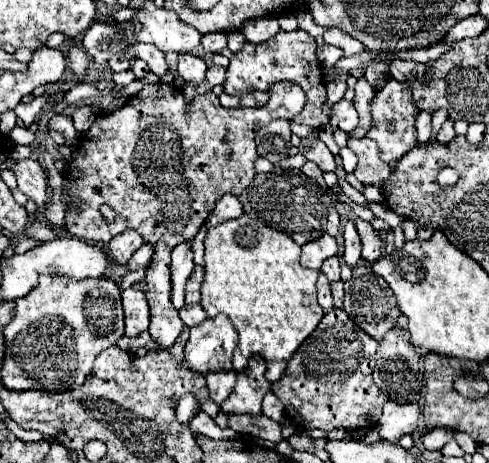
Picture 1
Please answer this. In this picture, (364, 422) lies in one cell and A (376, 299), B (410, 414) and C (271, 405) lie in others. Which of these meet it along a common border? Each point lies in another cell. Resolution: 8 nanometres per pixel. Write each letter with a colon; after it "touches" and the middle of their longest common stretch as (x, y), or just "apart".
A: touches (358, 326)
B: touches (381, 413)
C: touches (280, 401)

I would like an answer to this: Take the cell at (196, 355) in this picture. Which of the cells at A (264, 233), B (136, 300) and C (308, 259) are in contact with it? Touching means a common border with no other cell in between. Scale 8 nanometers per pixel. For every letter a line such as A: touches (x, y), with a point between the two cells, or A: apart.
A: touches (234, 329)
B: apart
C: apart

